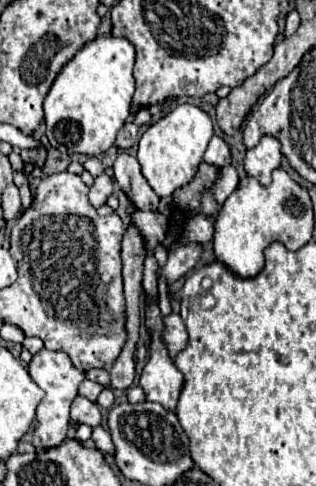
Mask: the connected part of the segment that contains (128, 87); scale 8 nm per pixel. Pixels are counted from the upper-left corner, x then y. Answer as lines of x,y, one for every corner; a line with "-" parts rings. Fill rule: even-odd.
102,34
88,42
62,68
44,100
44,122
50,144
66,154
104,154
130,114
134,94
132,66
134,46
126,38

